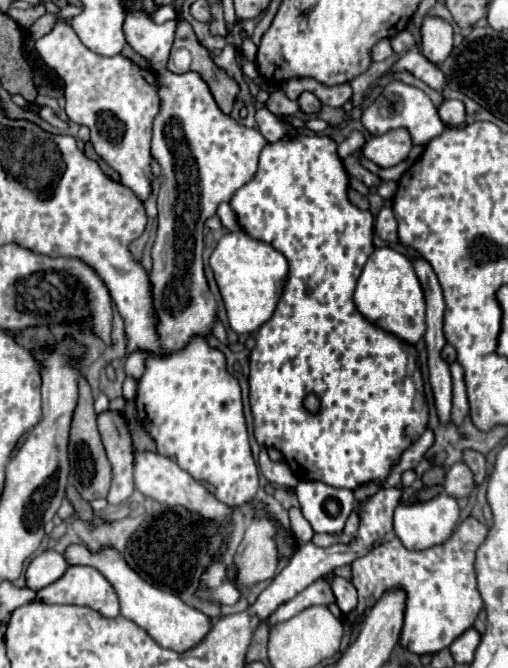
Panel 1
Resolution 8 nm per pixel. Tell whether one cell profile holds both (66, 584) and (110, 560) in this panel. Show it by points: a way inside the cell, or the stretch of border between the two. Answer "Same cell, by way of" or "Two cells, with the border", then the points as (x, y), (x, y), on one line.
Two cells, with the border (69, 565), (93, 566), (98, 572), (101, 572), (106, 577), (106, 580), (112, 584), (116, 594), (118, 594), (120, 615)

